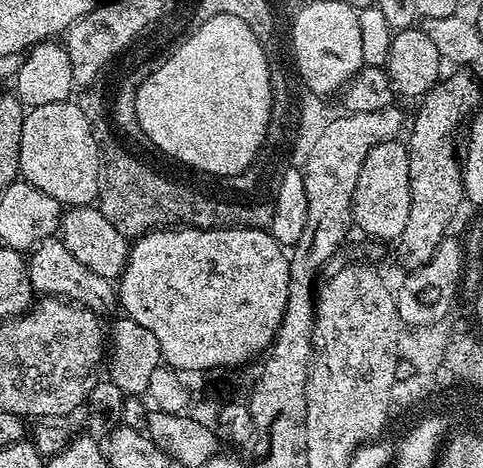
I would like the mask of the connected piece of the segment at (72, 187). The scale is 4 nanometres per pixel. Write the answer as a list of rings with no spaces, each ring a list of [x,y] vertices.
[[[77,102],[40,105],[26,111],[24,129],[20,133],[20,175],[25,182],[40,189],[40,193],[48,193],[48,197],[52,197],[67,208],[89,207],[97,200],[100,178],[98,142],[88,125],[88,117],[84,117]]]

